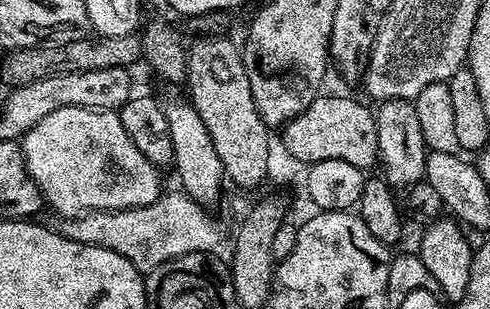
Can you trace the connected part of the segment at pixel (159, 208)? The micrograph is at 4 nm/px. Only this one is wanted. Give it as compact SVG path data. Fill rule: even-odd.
M180 190L174 192L166 191L154 204L148 204L142 208L128 208L127 210L111 210L110 212L82 212L80 216L70 216L68 218L58 219L58 224L55 224L56 231L61 232L67 238L71 238L75 242L83 242L87 246L103 246L103 250L115 250L115 254L119 254L123 258L127 258L127 262L131 262L131 266L135 266L138 272L147 274L151 270L155 270L155 266L163 266L163 262L179 258L183 254L191 254L192 252L208 252L212 253L213 248L217 248L221 244L221 228L213 221L213 216L206 205L200 204L198 200L193 200L190 196L185 195Z

